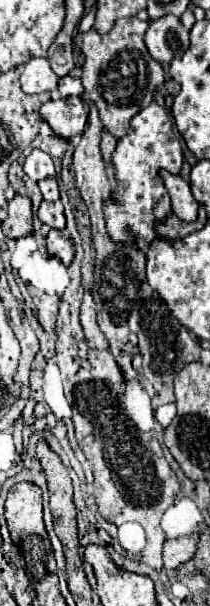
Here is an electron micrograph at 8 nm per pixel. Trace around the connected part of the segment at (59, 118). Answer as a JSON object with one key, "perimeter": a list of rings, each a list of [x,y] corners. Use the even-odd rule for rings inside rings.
{"perimeter":[[[76,96],[56,102],[50,100],[40,108],[40,114],[60,138],[68,140],[76,134],[82,134],[88,118],[88,102]]]}

